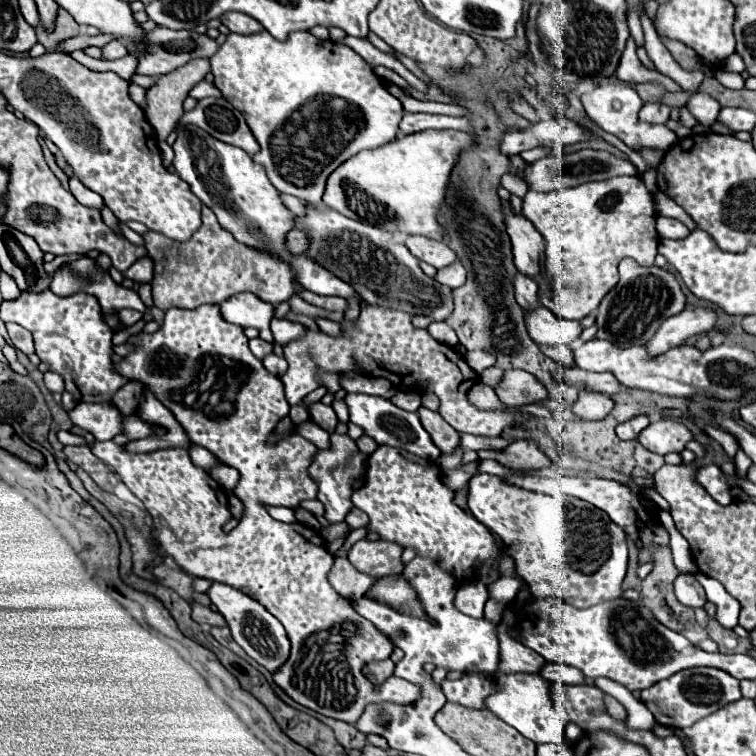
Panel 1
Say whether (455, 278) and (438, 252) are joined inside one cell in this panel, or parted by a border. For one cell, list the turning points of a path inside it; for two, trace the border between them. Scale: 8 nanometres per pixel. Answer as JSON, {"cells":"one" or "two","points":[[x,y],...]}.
{"cells":"two","points":[[436,270],[443,269],[443,267],[448,267],[449,265],[455,263],[456,260],[458,260]]}

